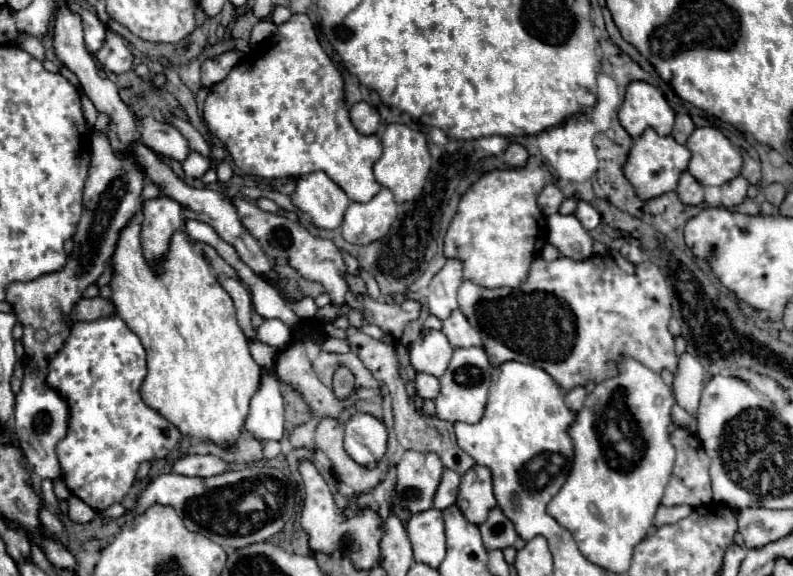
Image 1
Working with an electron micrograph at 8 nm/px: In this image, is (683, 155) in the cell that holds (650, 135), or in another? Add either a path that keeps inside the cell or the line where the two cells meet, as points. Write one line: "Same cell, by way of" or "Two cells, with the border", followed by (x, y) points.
Same cell, by way of (657, 150), (676, 150)

